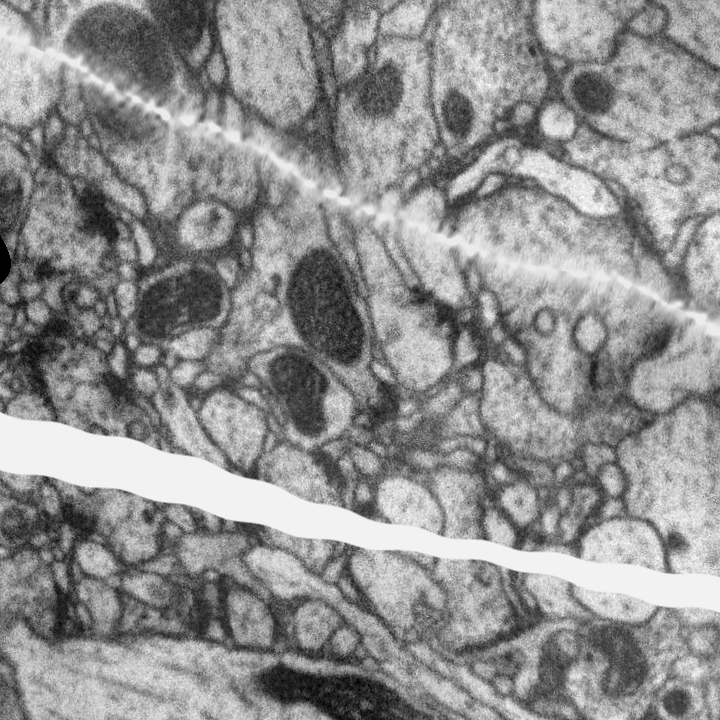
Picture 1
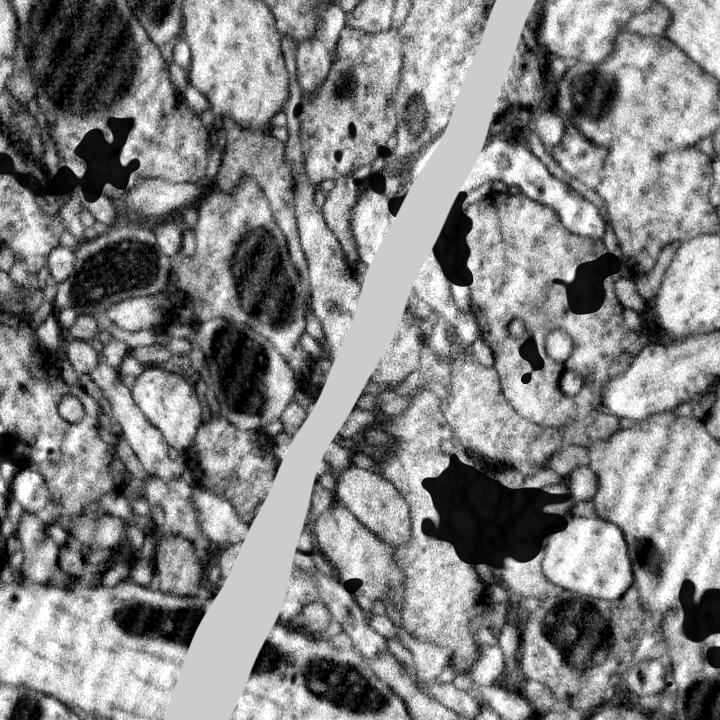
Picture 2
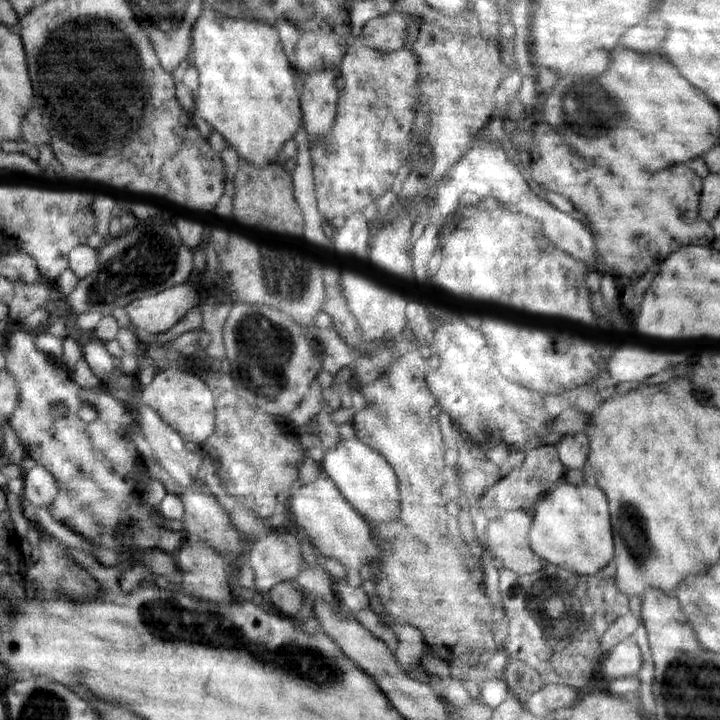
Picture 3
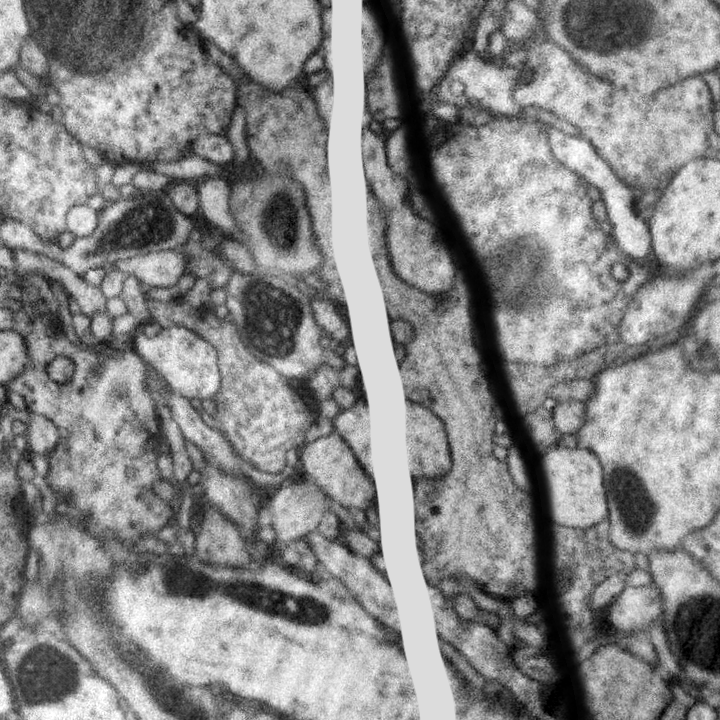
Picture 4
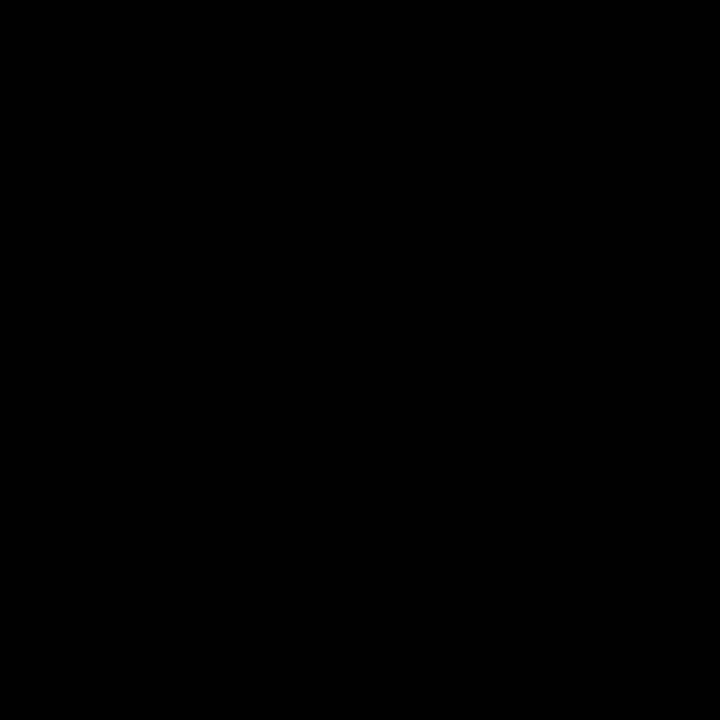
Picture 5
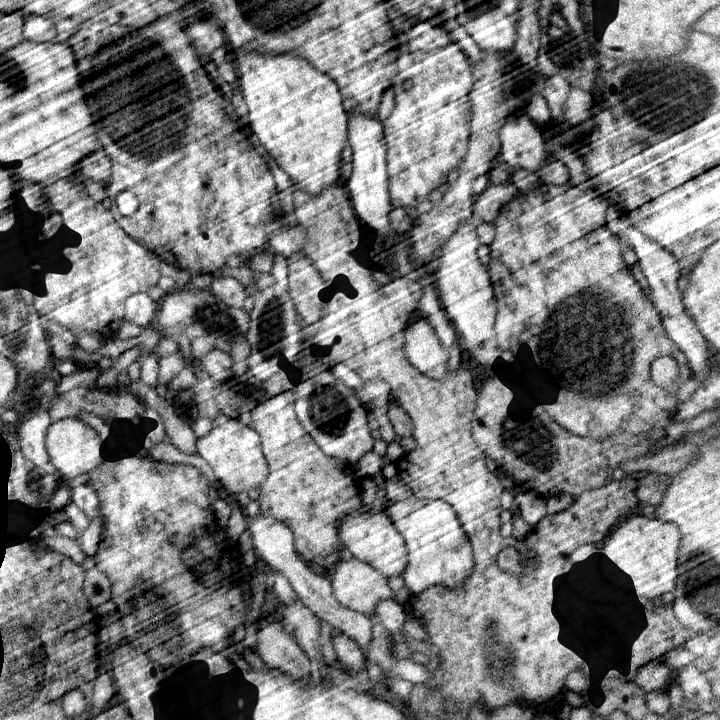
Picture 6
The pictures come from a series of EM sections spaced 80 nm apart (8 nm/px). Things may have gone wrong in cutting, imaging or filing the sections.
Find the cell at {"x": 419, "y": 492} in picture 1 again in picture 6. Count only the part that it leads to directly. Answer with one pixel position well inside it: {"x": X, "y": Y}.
{"x": 441, "y": 555}

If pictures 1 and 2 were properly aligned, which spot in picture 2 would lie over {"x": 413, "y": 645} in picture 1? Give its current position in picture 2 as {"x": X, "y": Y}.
{"x": 380, "y": 623}

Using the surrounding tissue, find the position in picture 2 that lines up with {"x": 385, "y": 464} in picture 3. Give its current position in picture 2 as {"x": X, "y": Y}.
{"x": 398, "y": 493}

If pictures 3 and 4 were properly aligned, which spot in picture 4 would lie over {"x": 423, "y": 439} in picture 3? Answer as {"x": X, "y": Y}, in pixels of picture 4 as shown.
{"x": 471, "y": 392}

